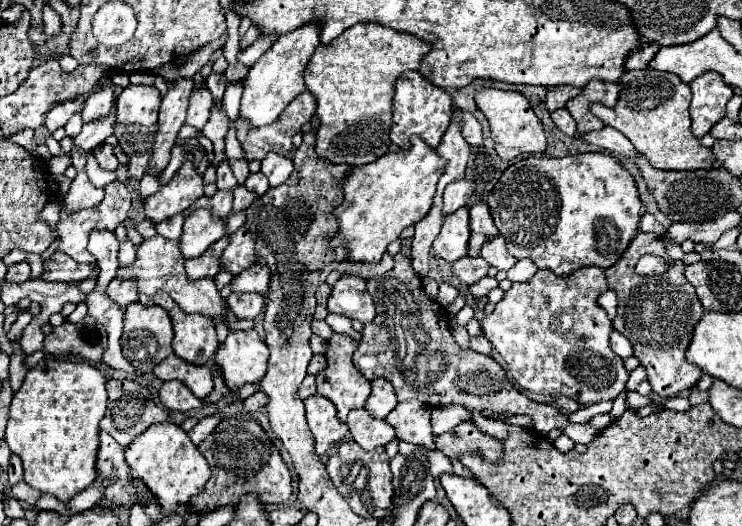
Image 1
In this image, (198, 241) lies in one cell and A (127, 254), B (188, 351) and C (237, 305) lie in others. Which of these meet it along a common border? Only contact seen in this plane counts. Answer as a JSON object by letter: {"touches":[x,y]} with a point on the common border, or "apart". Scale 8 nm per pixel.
{"A":"apart","B":"apart","C":"apart"}

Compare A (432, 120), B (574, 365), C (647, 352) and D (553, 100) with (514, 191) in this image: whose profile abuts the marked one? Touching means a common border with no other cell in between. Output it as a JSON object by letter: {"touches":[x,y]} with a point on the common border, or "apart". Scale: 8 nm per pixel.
{"A":"apart","B":{"touches":[572,271]},"C":{"touches":[624,251]},"D":"apart"}

